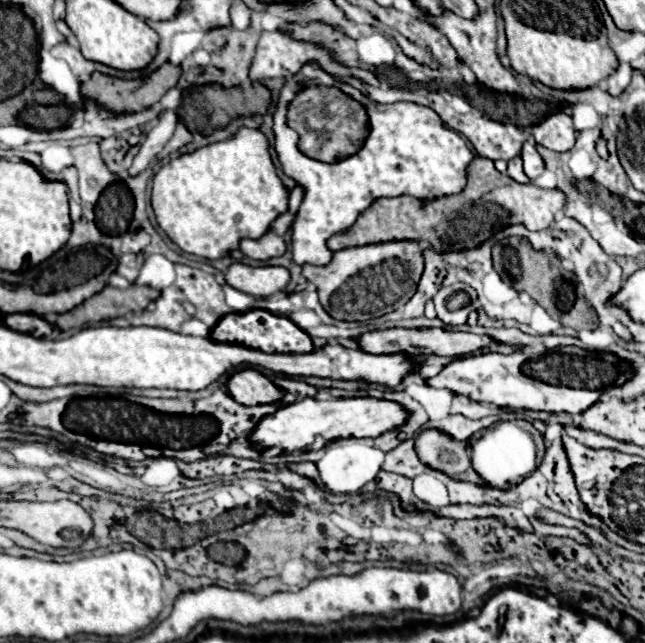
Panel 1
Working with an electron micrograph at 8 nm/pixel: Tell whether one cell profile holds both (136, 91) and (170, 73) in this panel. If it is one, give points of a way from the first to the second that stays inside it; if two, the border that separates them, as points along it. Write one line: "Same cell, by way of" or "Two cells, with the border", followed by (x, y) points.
Same cell, by way of (153, 86)

